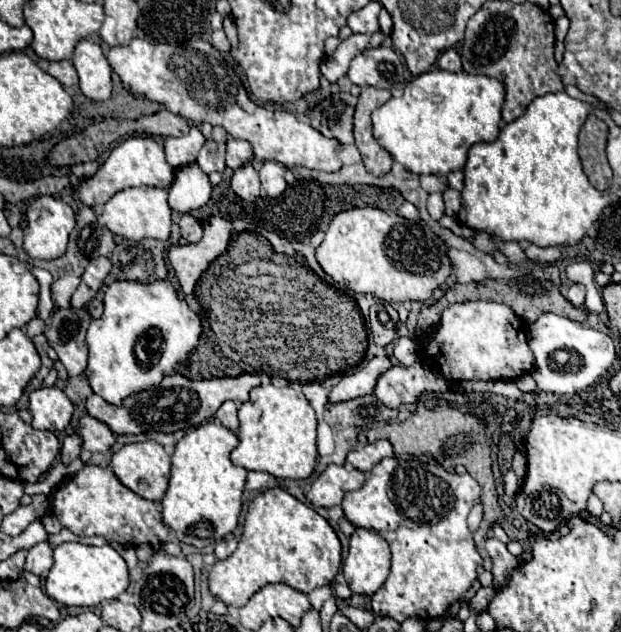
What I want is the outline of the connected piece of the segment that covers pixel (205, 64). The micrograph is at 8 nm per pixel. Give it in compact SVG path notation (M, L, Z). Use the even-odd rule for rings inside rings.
M132 39L130 45L112 47L108 61L118 73L122 87L132 95L156 101L194 125L210 123L212 127L224 127L230 137L248 141L252 145L254 157L260 161L278 161L290 169L308 167L338 171L342 167L342 161L336 157L336 139L324 137L310 123L298 121L284 109L268 111L266 107L256 105L248 97L234 69L208 41L194 39L186 45L174 47L168 43Z

